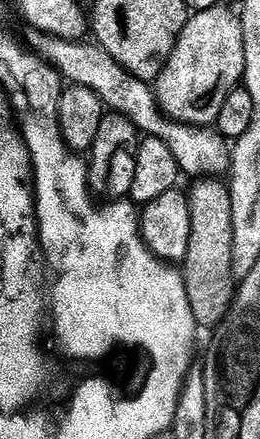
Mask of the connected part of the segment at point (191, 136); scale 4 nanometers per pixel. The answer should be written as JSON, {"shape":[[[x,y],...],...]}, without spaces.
{"shape":[[[39,33],[32,37],[31,46],[35,54],[50,64],[64,81],[90,89],[109,112],[128,116],[137,132],[162,140],[185,176],[220,177],[229,170],[230,147],[223,135],[207,126],[173,122],[161,110],[155,90],[126,69],[122,69],[122,65],[118,65],[118,61],[114,61],[114,57],[106,53],[106,49],[88,41],[70,43],[68,40]]]}

